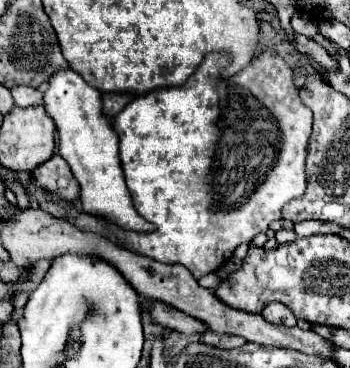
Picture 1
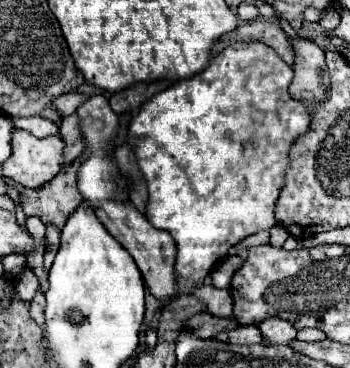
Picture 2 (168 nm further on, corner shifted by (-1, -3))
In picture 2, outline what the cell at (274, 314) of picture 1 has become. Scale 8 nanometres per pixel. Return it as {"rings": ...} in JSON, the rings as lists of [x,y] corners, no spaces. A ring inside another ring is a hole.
{"rings":[[[267,318],[259,324],[261,334],[269,340],[269,344],[287,344],[297,336],[297,330],[293,328],[291,322],[281,320],[281,318]]]}

